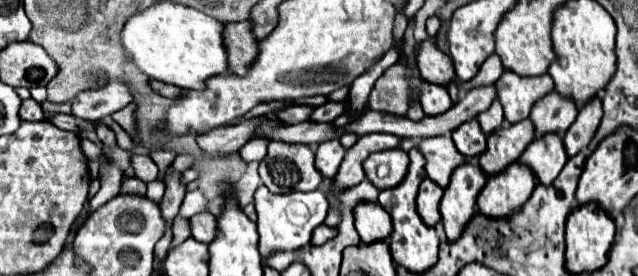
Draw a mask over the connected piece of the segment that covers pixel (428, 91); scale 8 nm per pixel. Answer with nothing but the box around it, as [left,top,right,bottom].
[419,81,453,115]

